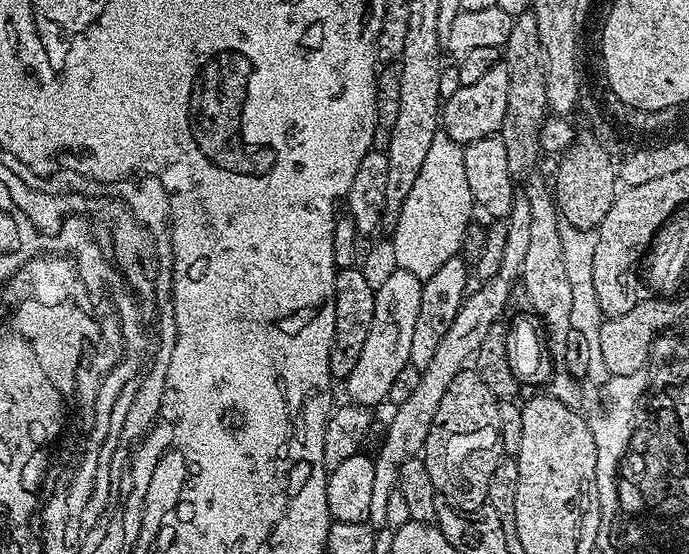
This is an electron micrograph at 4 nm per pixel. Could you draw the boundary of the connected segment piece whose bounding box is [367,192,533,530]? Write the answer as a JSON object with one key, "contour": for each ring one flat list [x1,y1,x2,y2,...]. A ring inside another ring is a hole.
{"contour":[[522,192,512,203,511,212,506,218,507,236,506,246,503,247,502,263,498,274,480,287,475,288,465,297,462,306,455,315,454,322,447,328,446,334,439,343,438,351,430,366,421,371,419,384,406,402,397,405,395,414,386,432,386,442,381,446,379,454,374,458,373,496,370,497,370,514,367,523,380,530,386,526,387,499,397,489,400,479,400,470,403,464,417,457,424,448,425,440,429,436,430,426,433,424,434,414,441,404,442,396,450,386,450,382,460,371,465,369,468,361,480,349,482,341,491,326,496,324,508,308,510,290,519,281,522,264,526,260,527,246,531,239,533,218,530,213,529,199]]}

